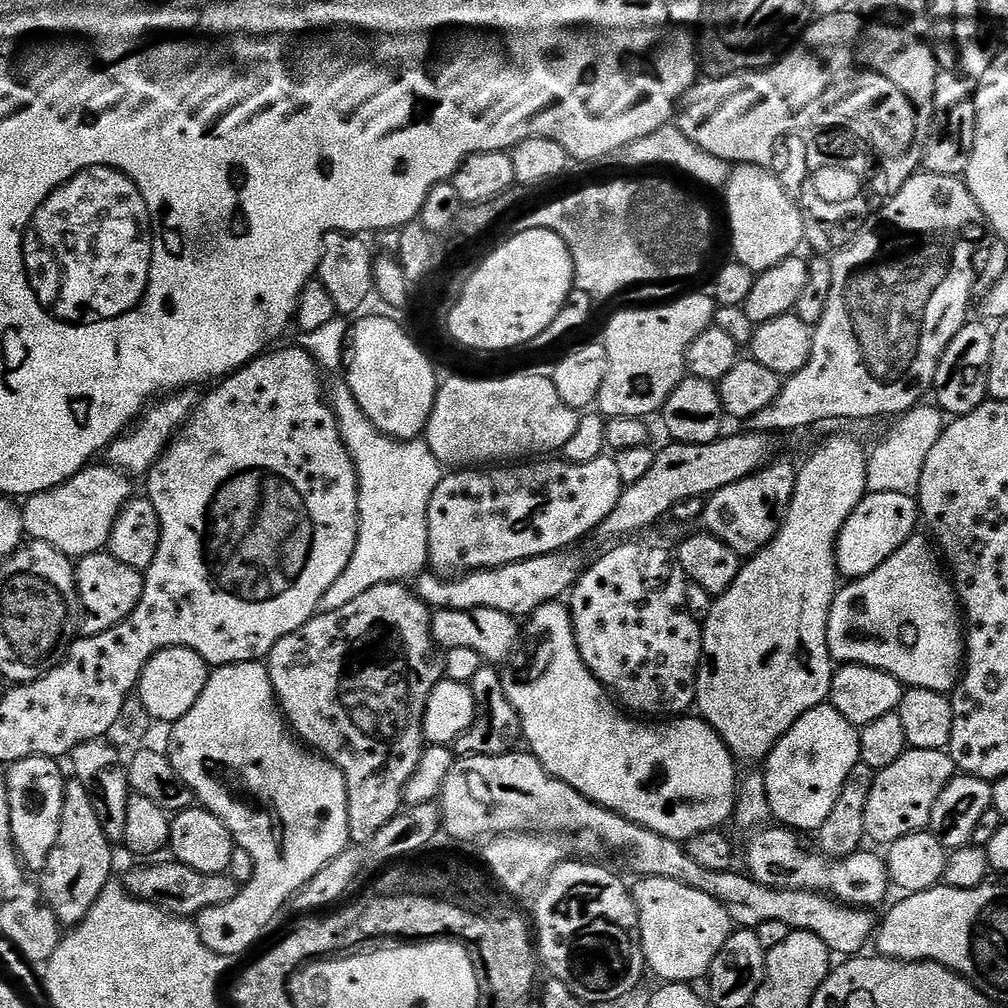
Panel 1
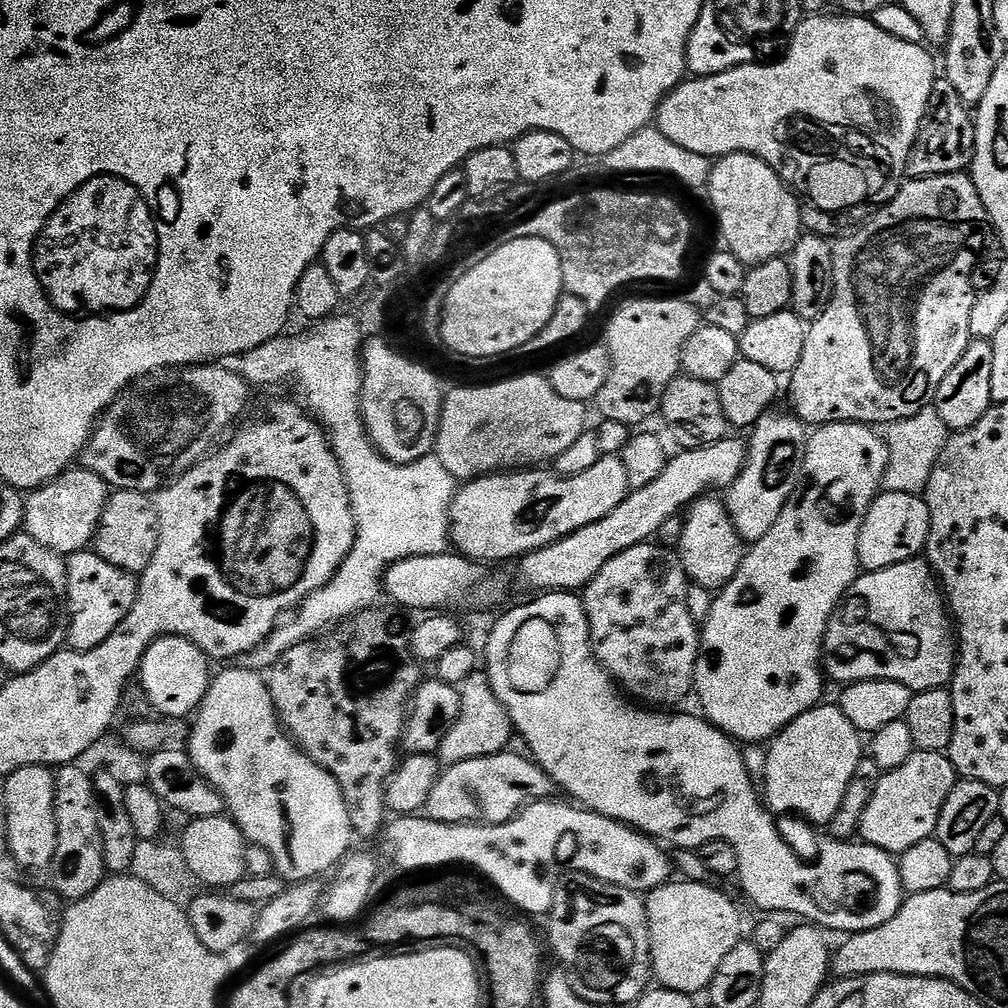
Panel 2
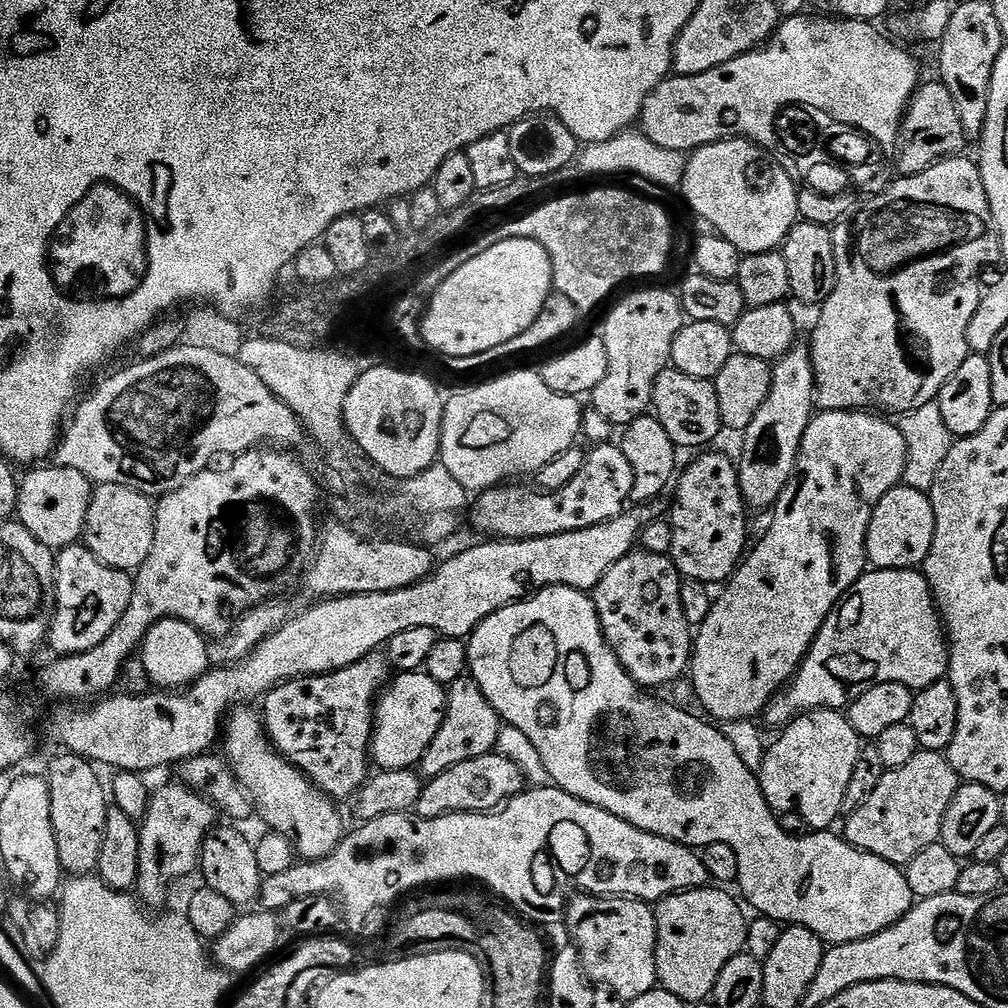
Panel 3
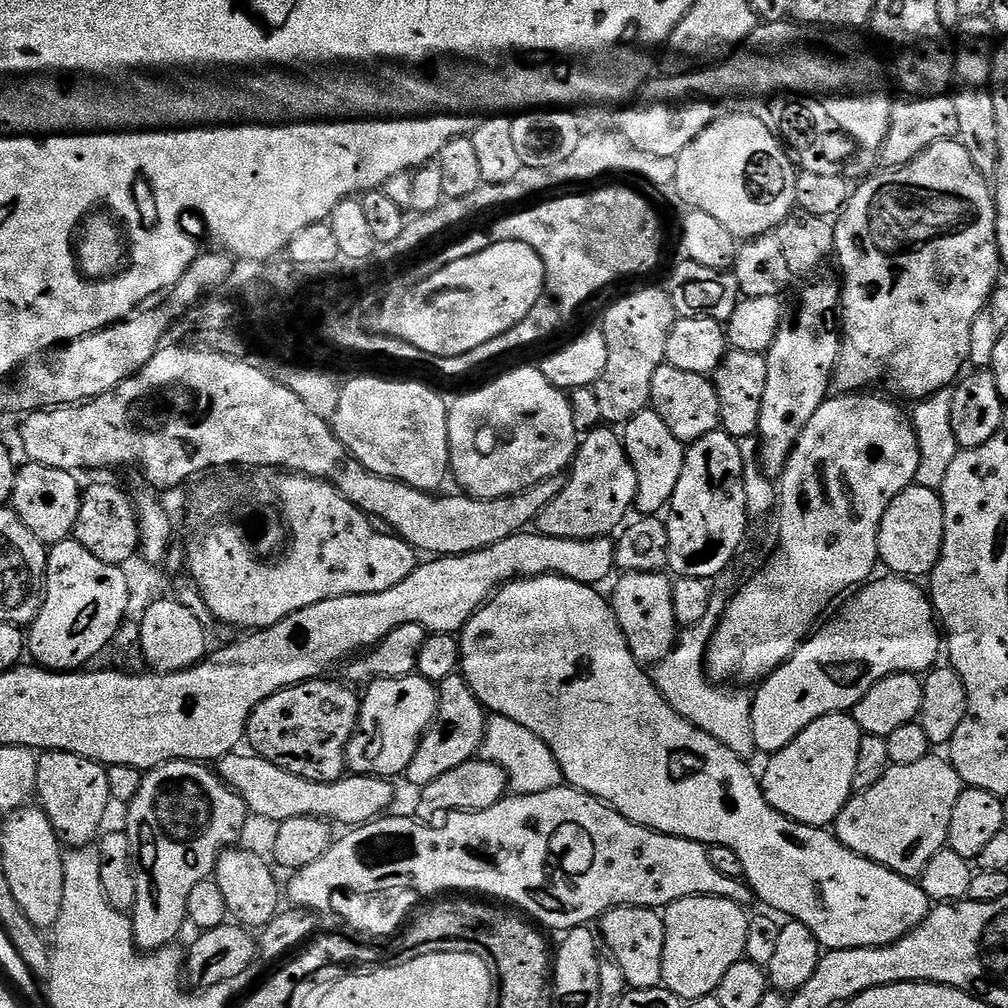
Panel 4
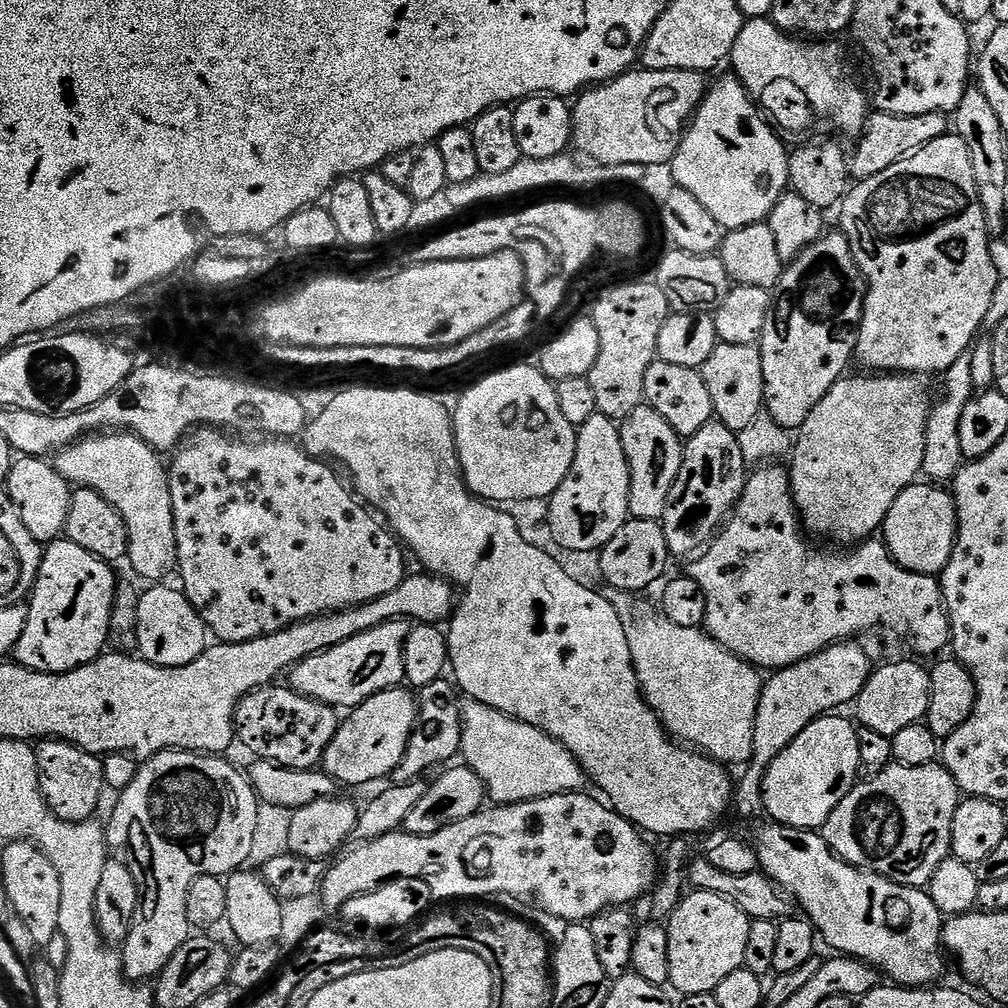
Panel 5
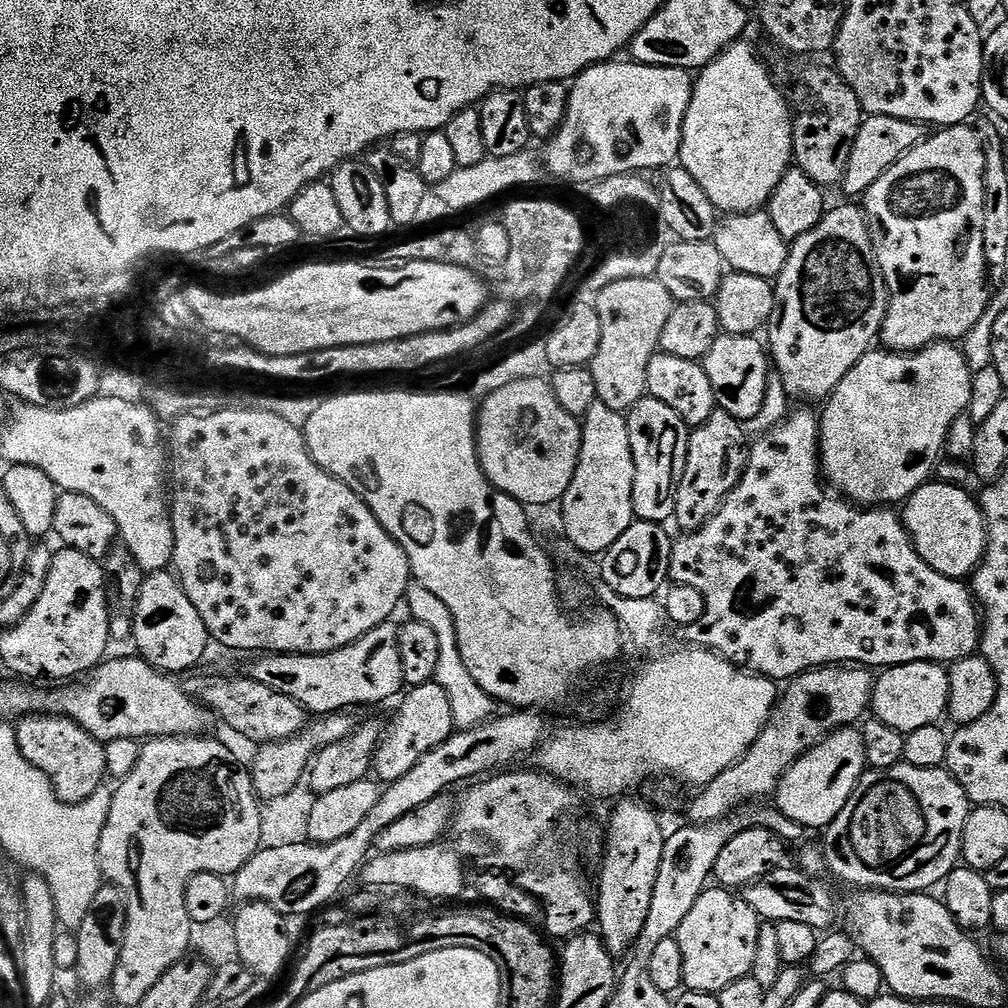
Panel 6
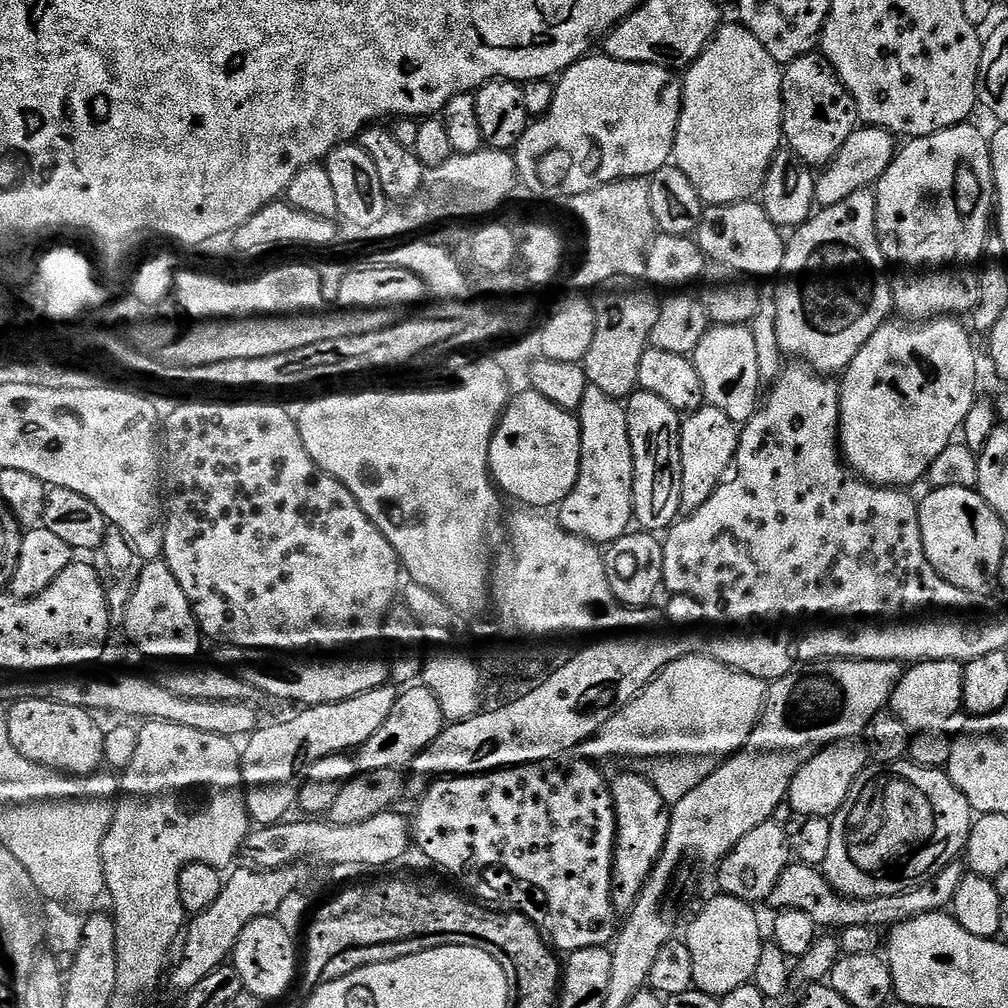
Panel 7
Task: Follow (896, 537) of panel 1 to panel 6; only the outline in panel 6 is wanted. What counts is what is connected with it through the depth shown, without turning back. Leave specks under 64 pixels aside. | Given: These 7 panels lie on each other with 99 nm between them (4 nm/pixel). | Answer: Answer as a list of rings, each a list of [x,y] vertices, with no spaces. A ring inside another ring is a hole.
[[[929,482],[923,484],[902,508],[904,528],[916,547],[916,553],[926,562],[926,566],[930,566],[946,578],[958,581],[971,577],[979,568],[988,542],[988,530],[984,527],[984,513],[980,511],[977,497],[971,496],[966,488],[959,484]]]

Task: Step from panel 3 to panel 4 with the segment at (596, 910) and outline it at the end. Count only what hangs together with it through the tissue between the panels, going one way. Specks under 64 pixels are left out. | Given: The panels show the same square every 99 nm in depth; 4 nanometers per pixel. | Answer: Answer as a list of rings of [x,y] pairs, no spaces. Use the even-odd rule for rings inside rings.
[[[615,908],[610,910],[598,921],[598,936],[606,952],[608,947],[608,952],[612,955],[609,956],[611,963],[618,965],[622,974],[626,974],[629,989],[661,987],[664,917],[657,909]]]

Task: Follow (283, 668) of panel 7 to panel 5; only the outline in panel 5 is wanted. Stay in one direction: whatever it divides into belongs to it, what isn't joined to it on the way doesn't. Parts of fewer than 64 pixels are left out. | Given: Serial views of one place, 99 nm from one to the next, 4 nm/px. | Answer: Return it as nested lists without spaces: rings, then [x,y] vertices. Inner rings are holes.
[[[391,620],[330,650],[314,654],[298,662],[287,673],[287,687],[300,696],[329,704],[337,710],[351,710],[382,690],[399,688],[405,683],[404,647],[412,627],[407,620]]]

